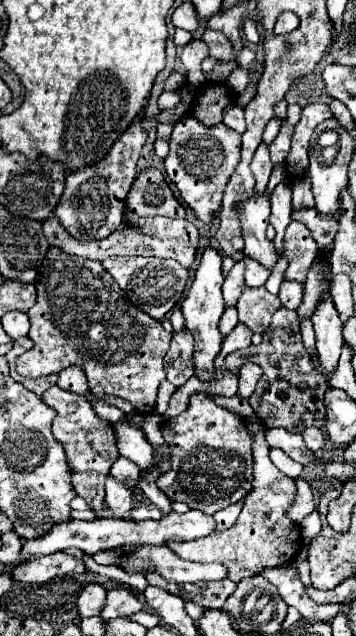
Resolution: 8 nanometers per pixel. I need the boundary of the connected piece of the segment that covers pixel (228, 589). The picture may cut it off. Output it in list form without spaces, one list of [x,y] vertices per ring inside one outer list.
[[[146,577],[150,585],[162,587],[168,593],[182,595],[186,601],[194,601],[202,605],[204,609],[222,609],[224,601],[236,591],[236,583],[222,579],[222,581],[210,581],[210,583],[196,583],[196,585],[176,585],[168,583],[164,577]]]

